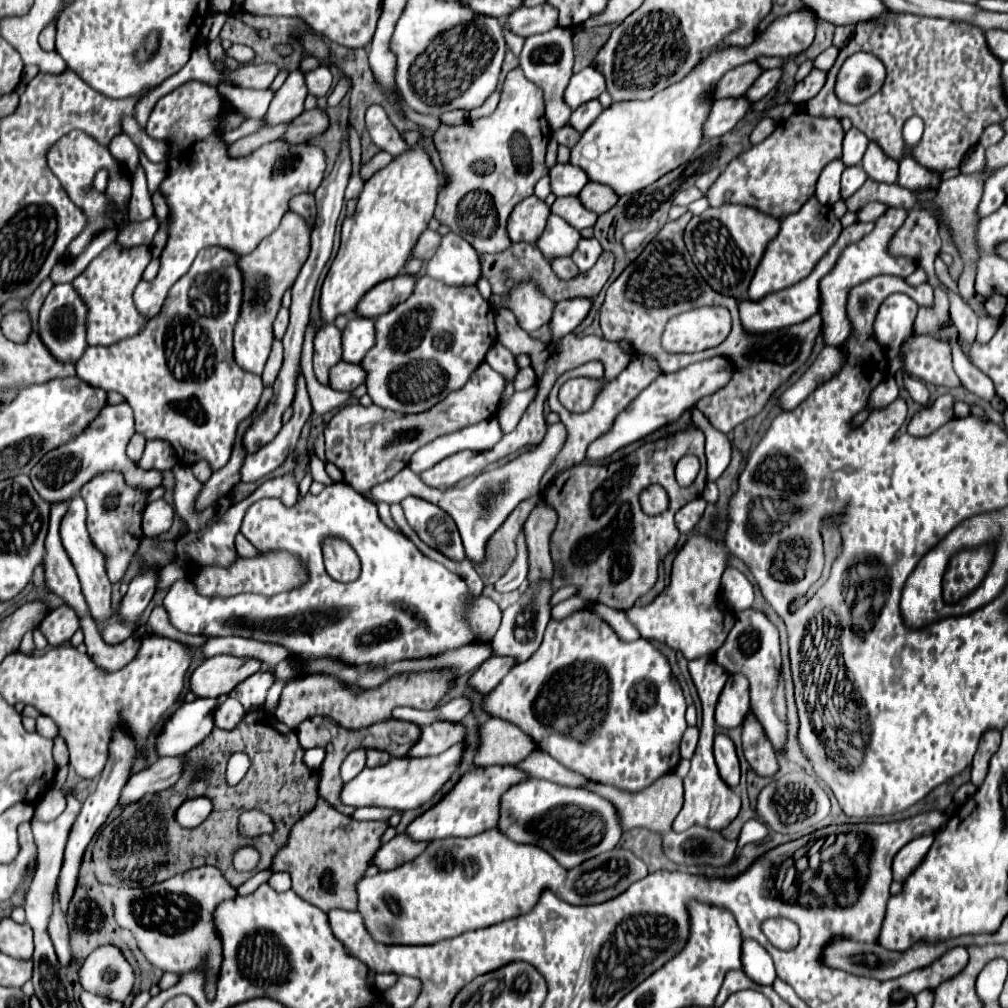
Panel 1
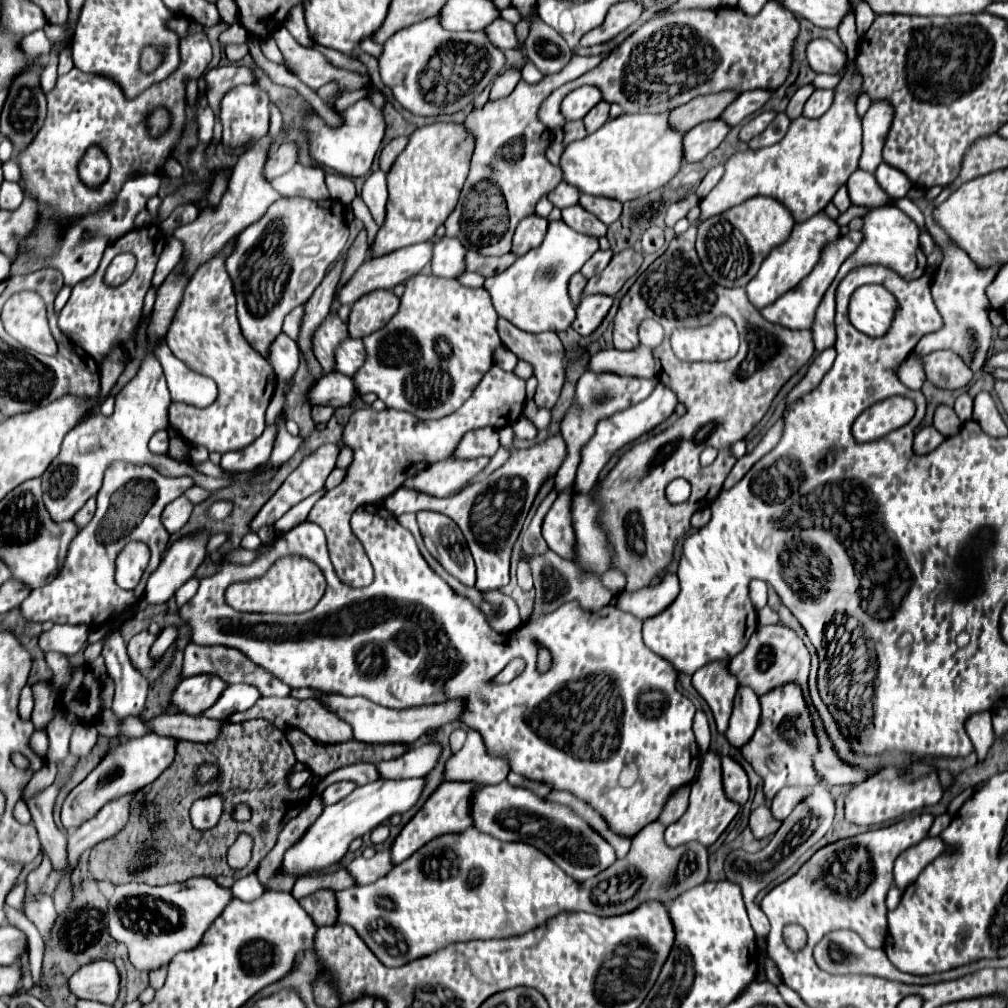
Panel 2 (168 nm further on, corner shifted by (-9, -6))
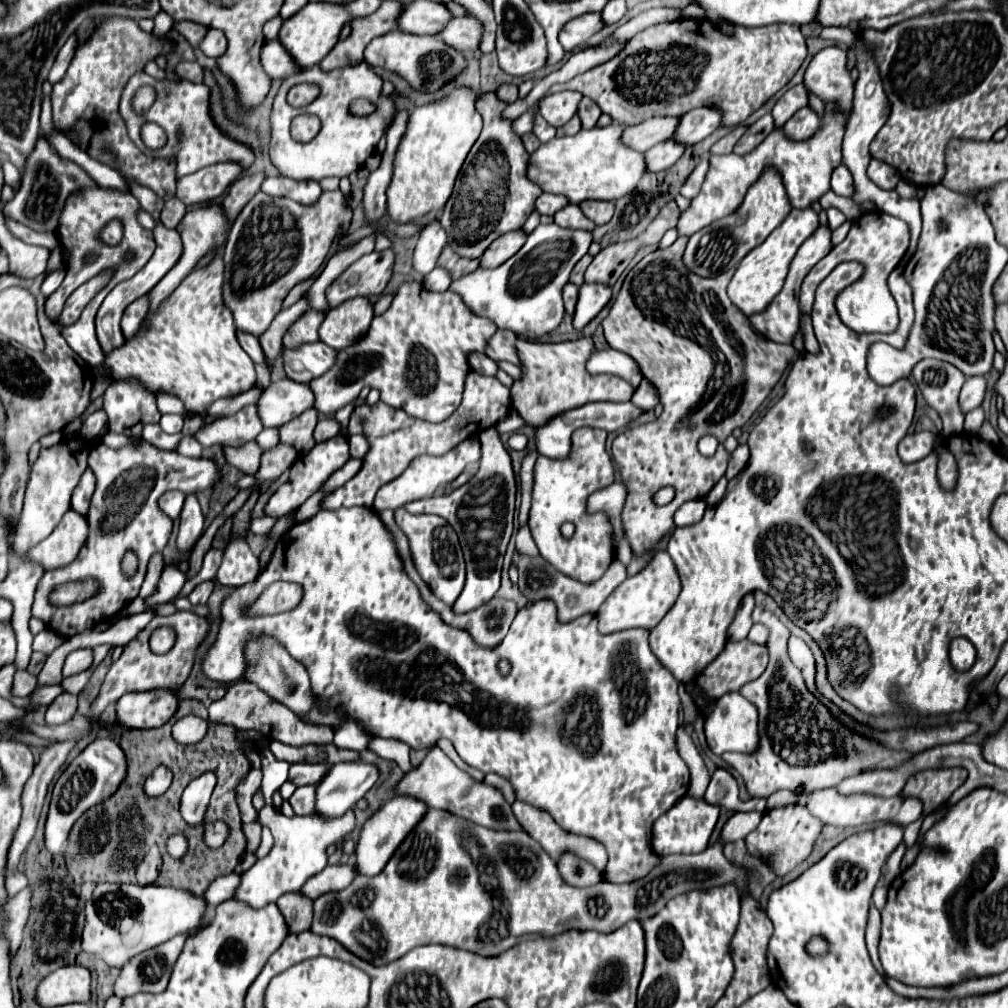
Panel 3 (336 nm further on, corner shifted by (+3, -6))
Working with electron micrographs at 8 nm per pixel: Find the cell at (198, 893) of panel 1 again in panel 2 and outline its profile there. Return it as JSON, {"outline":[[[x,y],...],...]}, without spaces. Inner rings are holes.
{"outline":[[[204,876],[166,886],[130,882],[116,886],[108,900],[108,930],[112,940],[128,946],[132,966],[148,972],[158,966],[168,966],[178,952],[198,946],[204,932],[222,914],[230,900],[232,892],[228,888],[222,888],[212,878]]]}

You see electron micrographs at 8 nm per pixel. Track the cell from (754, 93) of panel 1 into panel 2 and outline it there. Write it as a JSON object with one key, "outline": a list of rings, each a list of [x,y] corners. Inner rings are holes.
{"outline":[[[766,90],[744,92],[720,114],[720,120],[724,120],[732,128],[732,126],[740,124],[744,118],[748,118],[750,114],[754,114],[756,110],[760,110],[768,102],[768,98],[770,98],[770,92],[766,92]]]}

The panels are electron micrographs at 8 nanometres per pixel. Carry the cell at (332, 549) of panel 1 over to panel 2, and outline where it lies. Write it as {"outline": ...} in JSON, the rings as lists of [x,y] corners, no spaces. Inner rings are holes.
{"outline":[[[492,366],[464,406],[440,420],[422,422],[404,410],[392,408],[376,412],[372,406],[366,406],[356,410],[344,428],[344,444],[354,450],[354,462],[350,464],[344,482],[338,488],[326,492],[326,496],[318,500],[308,514],[308,520],[316,522],[326,532],[330,558],[340,580],[354,588],[362,588],[372,582],[372,566],[366,552],[362,550],[362,544],[356,540],[356,536],[348,536],[350,516],[358,506],[384,500],[396,492],[414,472],[438,460],[450,458],[466,432],[484,426],[502,428],[516,424],[516,420],[522,416],[524,398],[524,380],[520,380],[514,372],[502,372],[498,366]]]}

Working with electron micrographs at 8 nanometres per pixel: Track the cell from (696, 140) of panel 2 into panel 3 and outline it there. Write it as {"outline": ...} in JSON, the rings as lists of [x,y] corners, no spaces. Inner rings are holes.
{"outline":[[[674,138],[656,144],[654,148],[650,148],[646,152],[646,166],[648,166],[648,170],[660,172],[660,170],[666,170],[666,168],[674,166],[680,160],[680,156],[684,154],[686,148],[688,146],[684,142],[678,142]]]}

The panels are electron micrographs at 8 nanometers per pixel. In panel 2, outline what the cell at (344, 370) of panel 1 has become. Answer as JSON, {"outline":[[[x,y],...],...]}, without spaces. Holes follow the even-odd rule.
{"outline":[[[324,372],[322,378],[306,392],[308,406],[348,406],[356,396],[356,388],[350,376],[338,372]]]}

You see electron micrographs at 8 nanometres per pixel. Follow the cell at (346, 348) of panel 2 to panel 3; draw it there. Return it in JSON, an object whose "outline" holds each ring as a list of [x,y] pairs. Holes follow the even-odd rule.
{"outline":[[[324,342],[302,344],[298,350],[284,350],[284,368],[290,380],[310,382],[326,374],[336,362],[338,350]]]}

